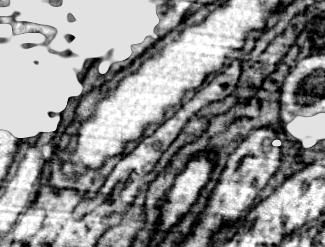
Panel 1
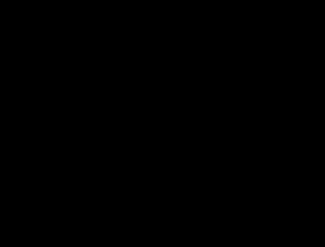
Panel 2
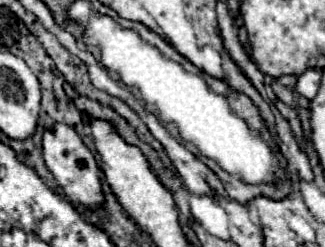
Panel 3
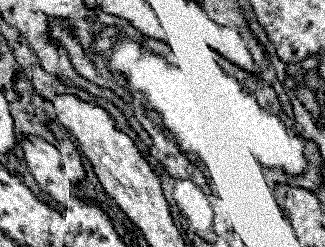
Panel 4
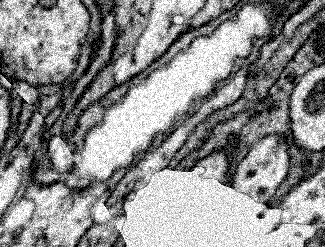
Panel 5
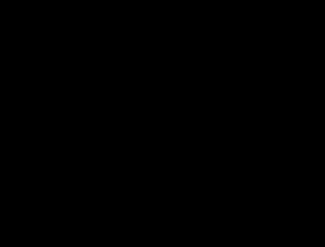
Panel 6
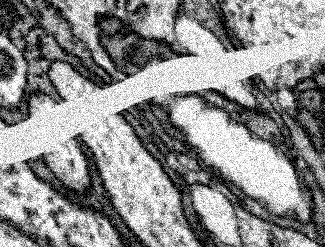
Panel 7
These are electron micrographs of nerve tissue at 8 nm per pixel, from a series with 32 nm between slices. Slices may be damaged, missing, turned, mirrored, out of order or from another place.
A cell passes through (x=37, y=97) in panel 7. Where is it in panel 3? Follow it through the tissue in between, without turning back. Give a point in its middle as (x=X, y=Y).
(x=67, y=156)

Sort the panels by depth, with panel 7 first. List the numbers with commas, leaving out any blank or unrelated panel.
7, 4, 3, 5, 1

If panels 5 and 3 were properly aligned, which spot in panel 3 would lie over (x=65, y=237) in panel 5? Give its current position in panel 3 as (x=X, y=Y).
(x=251, y=246)

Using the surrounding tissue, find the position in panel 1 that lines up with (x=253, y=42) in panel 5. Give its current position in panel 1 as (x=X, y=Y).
(x=245, y=32)

